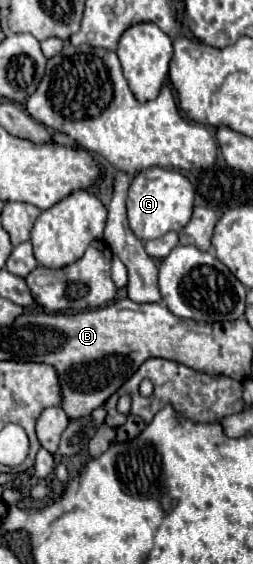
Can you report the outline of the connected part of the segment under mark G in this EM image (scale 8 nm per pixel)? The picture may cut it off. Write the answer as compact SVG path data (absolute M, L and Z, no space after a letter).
M160 166L140 170L132 178L132 184L128 190L128 200L126 200L130 228L140 240L160 238L170 230L180 232L180 228L184 228L184 224L188 224L188 220L192 216L192 200L194 200L192 184L180 172L166 170Z

